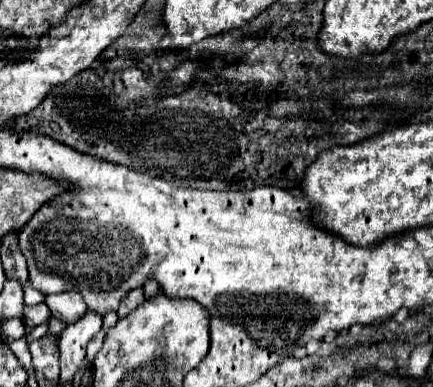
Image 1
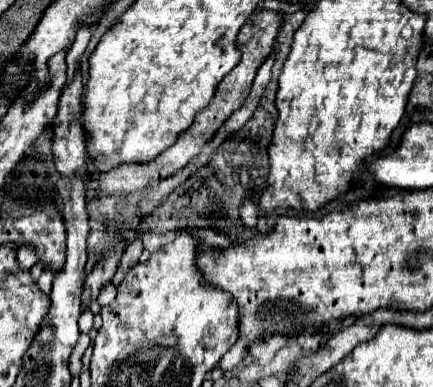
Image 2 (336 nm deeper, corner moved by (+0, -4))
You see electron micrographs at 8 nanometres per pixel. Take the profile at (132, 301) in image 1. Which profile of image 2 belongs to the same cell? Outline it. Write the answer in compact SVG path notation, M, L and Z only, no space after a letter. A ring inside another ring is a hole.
M133 241L133 243L131 243L131 249L127 249L127 253L123 253L123 257L121 257L121 261L119 261L119 267L117 267L117 273L115 273L115 277L113 277L113 285L115 285L115 287L119 287L119 285L123 283L125 275L127 275L127 269L131 269L131 267L139 261L141 251L143 251L141 241Z

